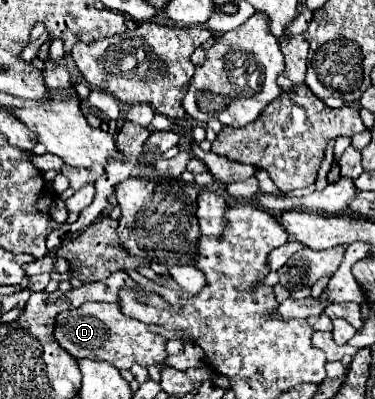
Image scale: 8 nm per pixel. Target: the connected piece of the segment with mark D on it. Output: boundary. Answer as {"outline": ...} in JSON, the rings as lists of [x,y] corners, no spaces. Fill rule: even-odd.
{"outline":[[[86,302],[76,310],[66,310],[56,318],[54,336],[58,344],[64,350],[68,350],[76,360],[82,360],[82,358],[106,360],[118,370],[130,368],[132,364],[150,366],[156,362],[164,362],[166,358],[166,350],[164,350],[166,340],[158,334],[152,334],[148,330],[148,324],[124,316],[118,304]]]}

